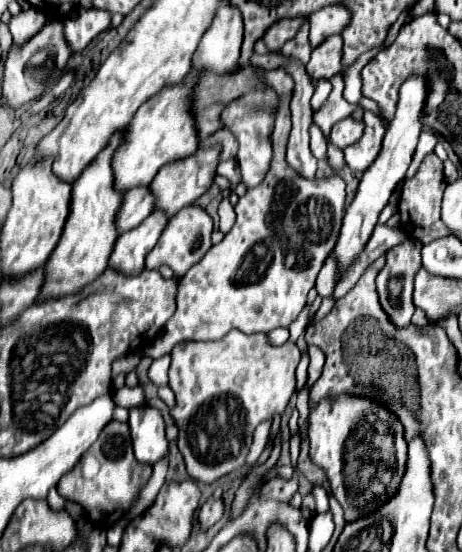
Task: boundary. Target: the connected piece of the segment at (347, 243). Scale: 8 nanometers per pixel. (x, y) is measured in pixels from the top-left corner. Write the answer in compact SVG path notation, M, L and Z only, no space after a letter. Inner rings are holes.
M411 75L399 89L397 111L395 111L395 117L391 119L391 123L387 125L381 153L377 155L377 161L373 161L373 165L363 173L363 177L359 181L359 187L357 187L357 195L345 211L341 235L339 235L339 241L335 245L335 263L337 263L335 281L337 283L343 279L343 275L353 265L353 261L359 257L359 253L365 249L365 243L369 241L369 237L371 237L371 233L377 225L379 213L387 205L387 201L389 201L391 193L395 191L397 183L405 179L405 173L409 169L409 161L413 159L421 129L423 129L421 117L423 117L427 93L429 93L429 83L427 83L425 75Z

